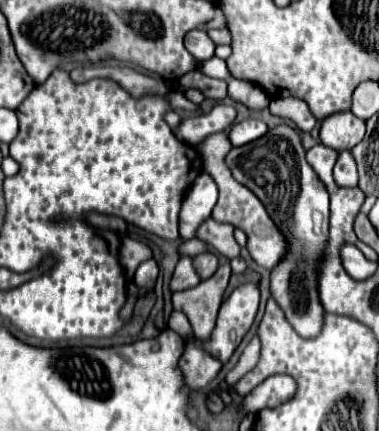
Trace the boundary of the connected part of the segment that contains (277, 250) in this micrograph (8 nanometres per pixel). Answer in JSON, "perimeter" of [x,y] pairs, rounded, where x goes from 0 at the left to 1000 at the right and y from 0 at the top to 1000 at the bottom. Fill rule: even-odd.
{"perimeter":[[[594,306],[557,311],[551,325],[541,325],[520,339],[520,348],[530,357],[530,371],[536,371],[536,394],[546,404],[557,404],[557,413],[567,418],[567,427],[578,436],[578,464],[573,464],[557,501],[573,515],[599,515],[599,520],[615,520],[620,529],[636,529],[652,543],[652,580],[662,571],[662,599],[683,617],[715,626],[741,603],[741,594],[752,589],[757,566],[747,561],[747,548],[726,529],[726,520],[715,520],[715,506],[704,501],[704,492],[699,492],[694,473],[683,469],[683,459],[662,441],[652,441],[641,427],[615,418],[609,399],[599,399],[599,385],[583,381],[583,367],[604,353],[604,343],[612,343],[612,339]],[[567,316],[578,316],[578,325],[567,325]]]}

